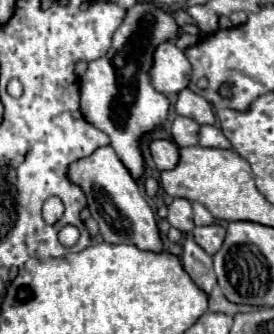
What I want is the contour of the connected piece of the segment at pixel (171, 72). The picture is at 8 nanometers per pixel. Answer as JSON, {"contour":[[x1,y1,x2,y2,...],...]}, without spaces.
{"contour":[[162,43,154,53,154,65,150,69,150,79,156,91,180,93,188,87,192,75,192,65,188,63,184,51,180,51,174,43]]}

